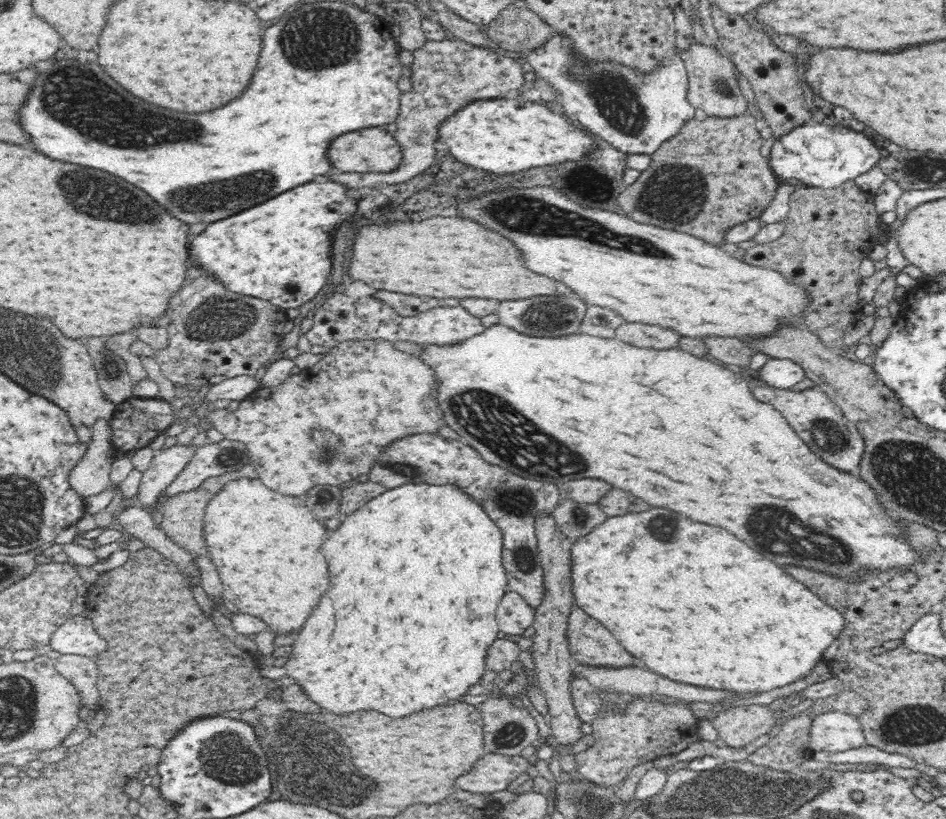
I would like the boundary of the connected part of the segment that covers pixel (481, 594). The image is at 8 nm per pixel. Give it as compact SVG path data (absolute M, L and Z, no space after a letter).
M452 483L434 484L402 484L396 488L387 489L362 505L356 512L346 516L346 520L338 526L338 530L328 534L328 540L322 546L322 554L328 560L330 568L330 588L302 626L302 630L295 636L293 648L288 661L282 667L270 666L268 676L259 672L262 677L271 680L290 677L297 680L298 685L310 700L334 714L350 714L356 710L376 710L394 718L408 716L420 712L424 708L434 708L440 704L457 702L458 698L466 694L470 686L479 682L487 670L487 648L498 639L499 626L496 611L499 602L508 591L507 574L503 567L503 535L494 520L486 516L480 504L474 504L474 498L462 492Z

